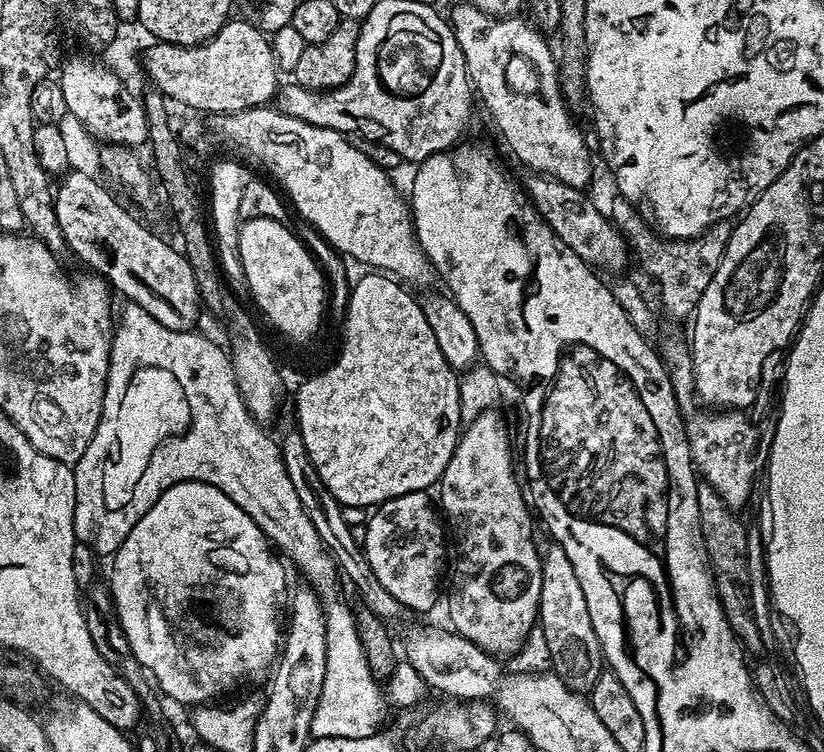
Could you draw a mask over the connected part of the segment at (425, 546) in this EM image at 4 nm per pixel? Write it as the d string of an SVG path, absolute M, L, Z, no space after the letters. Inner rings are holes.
M411 492L390 498L371 513L372 517L367 517L368 529L364 538L362 536L363 554L385 593L408 608L430 607L436 600L436 583L440 580L444 528L440 525L441 517L434 507L433 497L432 500L430 497L428 492Z

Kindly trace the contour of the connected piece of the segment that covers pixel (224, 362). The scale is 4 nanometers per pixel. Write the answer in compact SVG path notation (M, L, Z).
M131 302L125 303L123 306L125 308L121 312L119 309L118 319L114 324L112 349L108 359L108 377L104 383L104 405L102 406L100 421L96 426L96 433L90 442L90 446L86 446L82 458L74 466L76 509L74 510L72 525L76 531L77 541L91 545L94 553L99 554L101 557L102 555L105 558L111 557L122 546L126 534L130 534L130 530L136 525L138 518L142 518L142 514L146 514L146 510L150 506L154 506L154 502L158 502L160 495L166 489L187 480L197 480L222 490L222 494L226 494L238 506L242 506L242 510L246 510L246 514L250 514L250 518L254 518L254 522L259 525L265 523L264 516L303 517L303 506L298 500L293 483L290 482L290 475L286 474L286 466L283 465L283 458L280 456L280 445L273 437L271 440L264 433L267 431L257 424L254 417L248 413L248 408L244 404L243 398L240 397L239 388L235 382L235 374L229 360L229 353L224 348L223 350L220 349L210 337L199 336L199 331L179 332L178 330L172 330L162 326L162 322L158 322L150 314L146 314L146 310L142 310L142 306Z

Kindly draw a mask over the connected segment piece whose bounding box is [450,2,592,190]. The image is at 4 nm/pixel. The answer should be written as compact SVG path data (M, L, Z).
M470 2L456 4L450 15L452 33L456 35L458 46L464 55L468 67L468 78L474 85L475 95L488 107L498 131L504 135L508 148L524 164L532 167L531 171L566 182L566 186L587 189L592 180L592 160L588 157L588 144L582 133L572 121L570 108L560 92L557 57L554 48L547 44L545 33L523 15L488 16Z

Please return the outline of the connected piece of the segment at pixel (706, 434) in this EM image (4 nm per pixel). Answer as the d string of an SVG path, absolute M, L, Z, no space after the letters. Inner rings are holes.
M696 406L693 412L685 411L684 435L688 437L690 454L693 465L703 483L710 485L717 491L728 508L741 510L748 504L752 496L752 487L756 484L756 475L761 475L766 464L766 444L760 441L760 432L756 429L754 421L748 417L749 413L744 410L709 410L704 406Z

